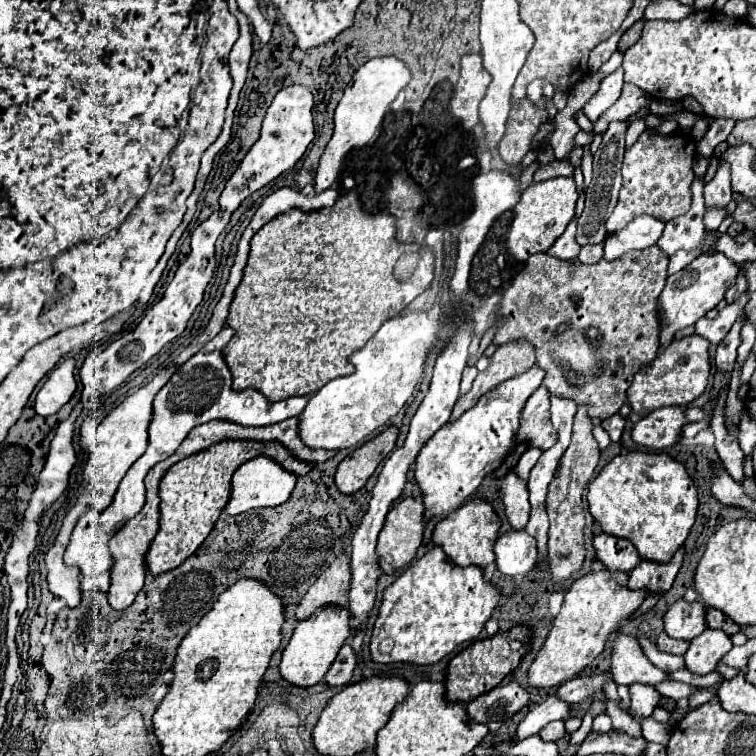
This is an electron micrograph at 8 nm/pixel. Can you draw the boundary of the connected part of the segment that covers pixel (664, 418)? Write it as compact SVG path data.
M665 407L655 409L635 423L631 437L635 443L649 449L667 449L681 439L681 431L687 425L685 409Z

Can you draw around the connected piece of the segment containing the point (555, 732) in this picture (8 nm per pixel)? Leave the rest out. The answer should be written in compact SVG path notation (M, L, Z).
M553 721L553 723L547 723L543 729L541 729L541 739L543 741L559 741L563 735L565 735L565 727L563 727L563 721Z

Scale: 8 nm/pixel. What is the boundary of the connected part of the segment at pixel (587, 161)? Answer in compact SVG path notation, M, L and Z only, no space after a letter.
M590 145L583 146L584 154L581 163L581 169L583 169L583 177L585 177L585 189L587 185L591 183L593 177L593 155L589 151Z

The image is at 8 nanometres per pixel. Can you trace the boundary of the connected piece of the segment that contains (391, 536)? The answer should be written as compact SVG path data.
M403 499L389 511L385 527L381 529L377 555L383 573L395 573L413 561L423 543L425 507L419 499Z

